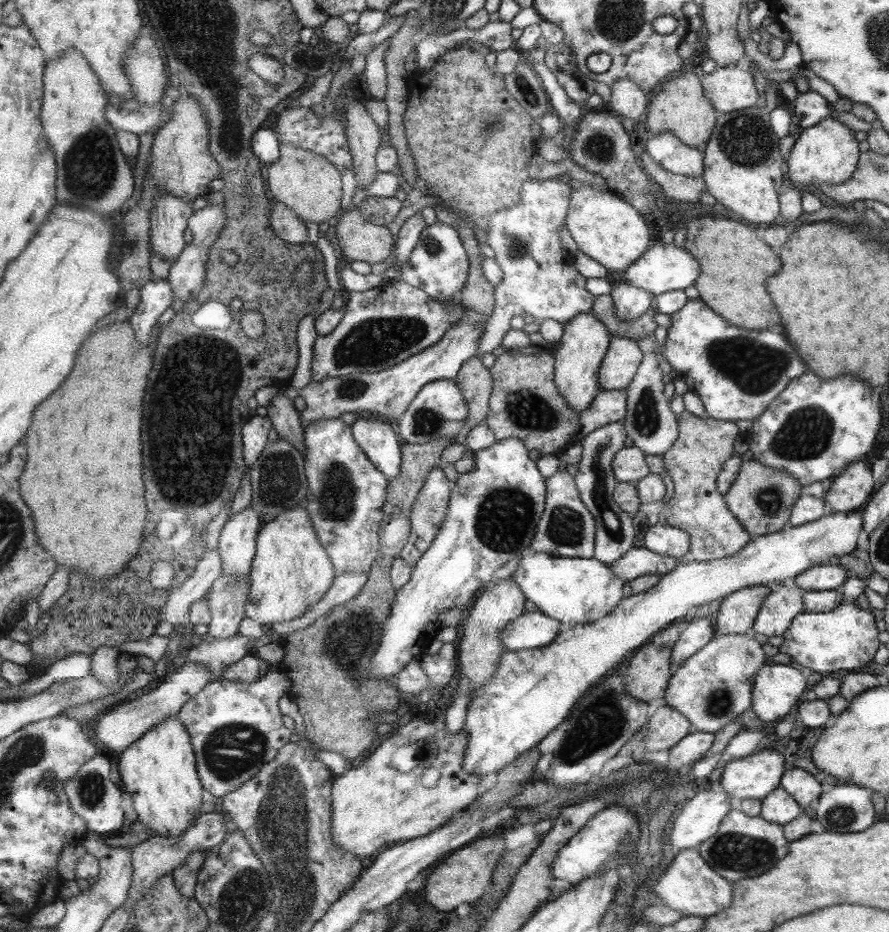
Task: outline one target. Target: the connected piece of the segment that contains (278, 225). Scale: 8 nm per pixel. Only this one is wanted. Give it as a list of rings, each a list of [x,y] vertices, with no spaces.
[[[275,201],[272,204],[269,223],[272,231],[288,244],[306,244],[307,229],[303,221],[284,203]]]

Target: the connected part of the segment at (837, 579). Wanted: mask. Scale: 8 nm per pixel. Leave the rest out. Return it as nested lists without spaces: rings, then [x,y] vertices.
[[[834,562],[817,565],[799,573],[795,577],[795,584],[806,591],[833,590],[845,580],[845,573],[845,569]]]

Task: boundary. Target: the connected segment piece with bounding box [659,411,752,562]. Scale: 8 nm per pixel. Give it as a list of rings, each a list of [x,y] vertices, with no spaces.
[[[683,411],[677,418],[677,438],[662,455],[664,466],[673,483],[673,493],[659,513],[659,523],[681,528],[689,535],[687,557],[703,562],[737,554],[752,541],[752,536],[741,527],[740,521],[725,508],[724,496],[719,496],[715,477],[724,462],[733,457],[733,438],[737,436],[735,424],[729,421],[695,417]]]

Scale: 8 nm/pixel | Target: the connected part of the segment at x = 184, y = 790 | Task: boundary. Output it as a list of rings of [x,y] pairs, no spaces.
[[[174,714],[149,729],[139,741],[118,755],[121,782],[132,796],[136,821],[145,826],[153,837],[174,838],[183,834],[200,817],[203,790],[195,774],[196,758],[193,758],[193,753],[189,735]]]

